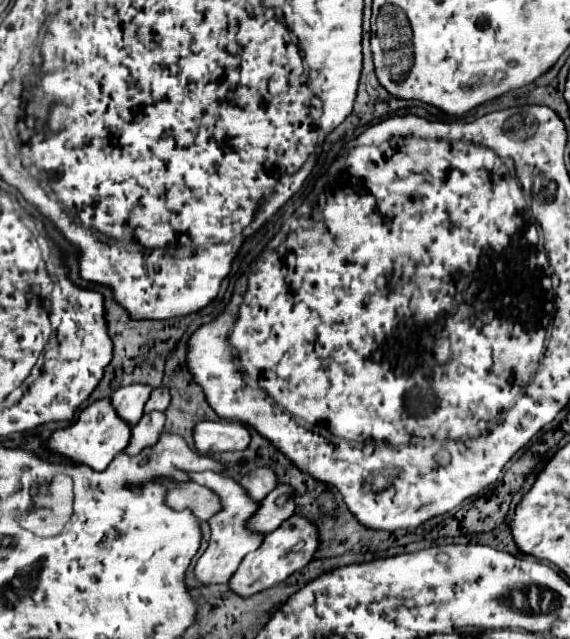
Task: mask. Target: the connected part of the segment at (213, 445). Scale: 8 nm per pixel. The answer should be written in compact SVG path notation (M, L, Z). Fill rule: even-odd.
M201 421L195 425L195 447L199 453L243 451L251 443L249 429L239 421Z

